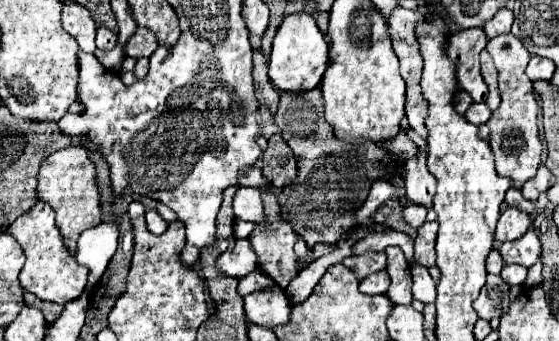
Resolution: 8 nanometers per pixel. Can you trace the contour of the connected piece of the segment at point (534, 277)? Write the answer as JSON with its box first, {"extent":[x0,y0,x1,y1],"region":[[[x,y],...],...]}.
{"extent":[523,262,542,288],"region":[[[536,262],[536,264],[528,270],[528,278],[526,278],[523,287],[531,288],[532,286],[538,286],[540,282],[542,282],[542,262]]]}

